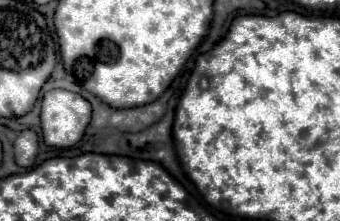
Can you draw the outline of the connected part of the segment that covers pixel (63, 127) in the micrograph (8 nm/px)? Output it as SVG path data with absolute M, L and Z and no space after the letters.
M66 89L46 91L40 111L44 143L60 149L76 145L90 123L90 115L92 107L82 95Z

